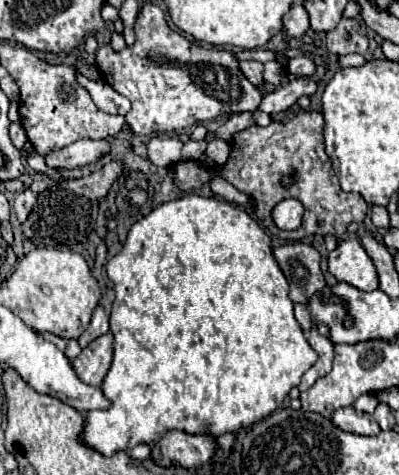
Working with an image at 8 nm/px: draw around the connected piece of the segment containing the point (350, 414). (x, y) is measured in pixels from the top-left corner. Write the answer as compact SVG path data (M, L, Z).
M352 406L348 408L338 408L332 416L332 424L338 426L344 432L352 432L352 434L362 434L362 436L374 436L380 432L378 422L366 414L366 412L358 412Z

